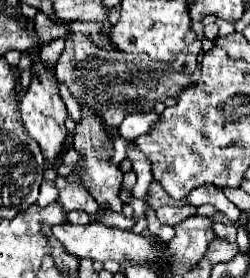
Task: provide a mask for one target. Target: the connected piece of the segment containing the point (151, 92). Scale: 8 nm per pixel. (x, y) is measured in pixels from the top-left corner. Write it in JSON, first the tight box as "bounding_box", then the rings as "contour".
{"bounding_box":[56,32,190,128],"contour":[[[80,32],[66,38],[66,48],[56,64],[56,78],[70,88],[80,104],[96,108],[102,120],[112,128],[118,128],[128,114],[150,112],[156,102],[164,102],[172,96],[176,98],[190,86],[190,78],[182,72],[170,70],[170,64],[158,64],[142,52],[128,54],[120,50],[100,50]]]}

